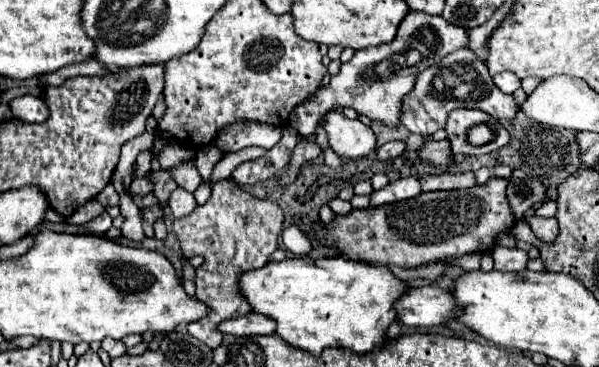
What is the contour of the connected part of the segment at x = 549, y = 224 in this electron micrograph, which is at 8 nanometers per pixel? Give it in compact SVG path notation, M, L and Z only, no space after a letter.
M531 216L527 220L527 224L531 226L533 234L543 240L543 242L553 242L557 238L559 232L559 224L555 218L541 218L541 216Z

